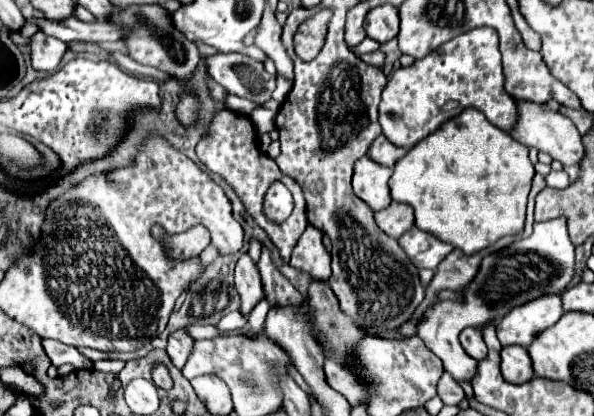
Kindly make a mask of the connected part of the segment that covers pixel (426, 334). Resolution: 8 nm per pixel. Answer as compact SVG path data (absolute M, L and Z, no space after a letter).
M556 218L534 224L532 236L516 240L510 246L488 254L482 260L480 270L474 276L474 282L470 282L460 292L462 302L456 300L434 302L416 322L416 336L422 338L426 348L442 360L446 372L450 372L458 382L462 380L470 382L478 362L470 358L466 352L462 352L462 348L458 346L460 330L468 326L478 328L486 326L488 322L502 320L514 306L526 304L544 294L562 294L572 278L574 278L574 244L568 238L566 220Z

